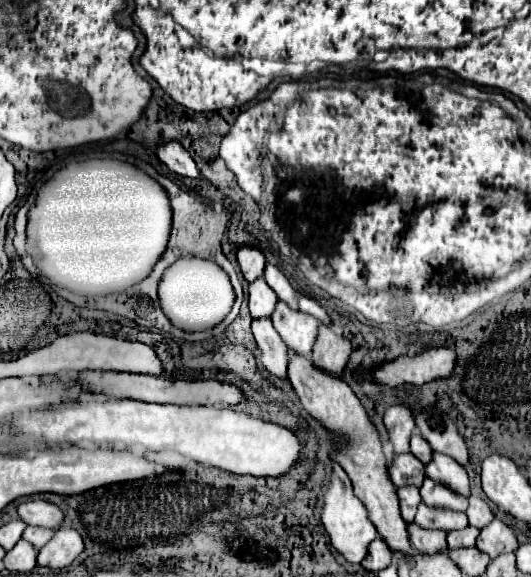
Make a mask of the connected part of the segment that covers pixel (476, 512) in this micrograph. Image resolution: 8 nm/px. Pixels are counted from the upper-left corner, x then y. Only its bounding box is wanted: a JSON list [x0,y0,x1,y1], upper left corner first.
[465,494,493,528]

